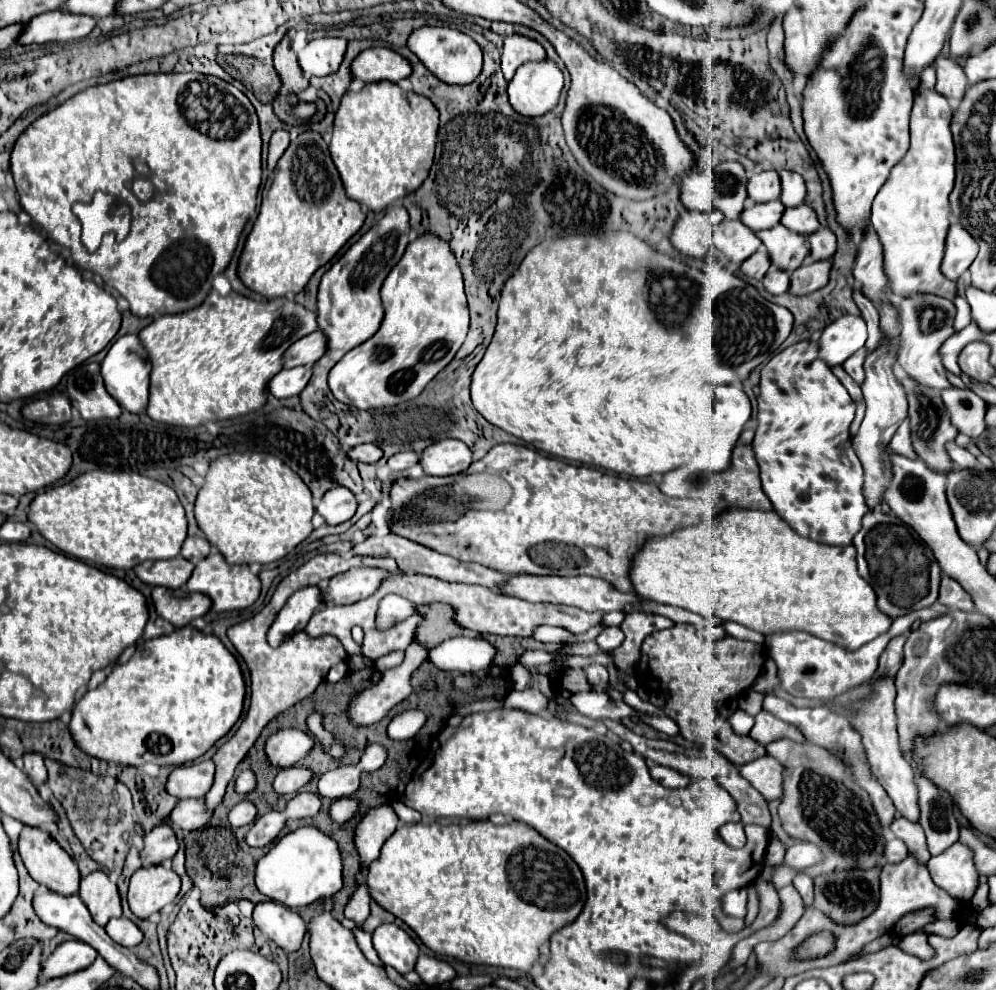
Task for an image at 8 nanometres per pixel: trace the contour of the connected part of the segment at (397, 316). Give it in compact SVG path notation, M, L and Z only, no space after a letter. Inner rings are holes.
M417 237L381 289L385 319L379 331L343 355L329 373L337 401L357 409L395 407L419 397L429 381L445 369L461 349L469 331L469 307L463 277L447 241Z

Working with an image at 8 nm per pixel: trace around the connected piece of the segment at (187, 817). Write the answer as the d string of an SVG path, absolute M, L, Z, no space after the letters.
M183 799L175 805L169 819L183 831L195 831L209 821L209 813L203 805L203 799Z

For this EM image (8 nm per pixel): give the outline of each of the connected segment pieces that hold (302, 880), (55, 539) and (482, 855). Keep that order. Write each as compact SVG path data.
M301 827L281 841L277 841L271 851L259 859L255 869L257 889L285 907L301 907L319 899L333 897L341 889L341 855L337 843L315 827Z
M89 471L89 473L83 473L79 477L75 477L73 481L69 483L63 483L63 485L57 485L57 487L49 487L45 489L43 493L39 493L31 505L29 505L29 521L37 525L37 529L41 531L41 535L51 541L59 551L63 551L65 555L73 555L75 559L83 559L83 561L91 561L91 563L101 563L101 565L107 565L107 567L117 567L117 569L133 569L137 567L139 563L151 559L151 561L157 561L157 559L173 559L179 555L181 551L181 545L187 537L187 519L185 519L185 509L177 497L177 493L165 485L163 481L157 481L153 477L145 477L145 475L139 475L139 473L111 473L111 471Z
M471 821L467 825L439 825L439 823L409 823L397 829L383 845L381 855L369 865L369 895L371 899L381 905L385 911L399 917L403 923L407 923L419 939L435 953L449 955L455 959L461 959L465 963L479 963L479 965L495 965L495 967L511 967L519 971L529 971L529 967L539 957L539 947L549 941L551 933L557 929L573 923L585 905L585 879L579 869L579 865L557 845L541 837L535 829L523 823L507 823L507 825L493 825L491 821Z

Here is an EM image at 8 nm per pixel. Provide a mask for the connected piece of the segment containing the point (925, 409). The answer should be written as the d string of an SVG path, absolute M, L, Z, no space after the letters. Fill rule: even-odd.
M901 377L901 385L905 387L907 401L909 401L909 421L911 421L911 437L913 437L913 449L917 451L919 459L937 473L951 473L955 471L955 463L947 453L947 443L955 441L957 429L951 425L951 419L947 415L947 409L941 401L941 393L935 389L923 389L923 385L915 385L909 377Z

